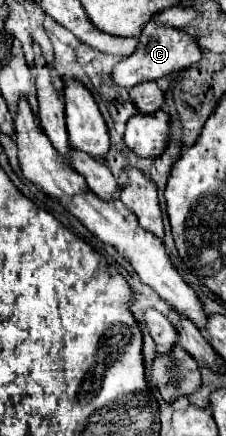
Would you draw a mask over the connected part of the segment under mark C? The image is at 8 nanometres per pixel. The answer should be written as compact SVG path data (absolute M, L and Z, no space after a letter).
M150 21L144 25L142 33L138 35L136 51L132 55L128 55L126 59L122 59L120 63L116 63L110 77L112 77L114 85L130 89L130 87L144 83L144 81L158 81L162 77L168 77L168 75L176 73L176 69L184 69L186 65L194 65L198 59L200 59L200 49L198 49L198 41L194 37L190 37L188 33L184 33L176 27L156 25Z

